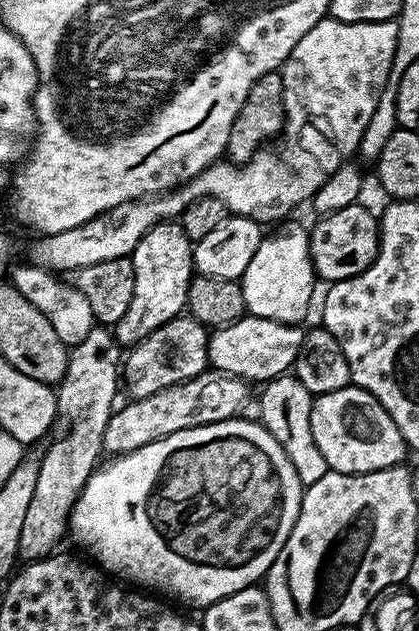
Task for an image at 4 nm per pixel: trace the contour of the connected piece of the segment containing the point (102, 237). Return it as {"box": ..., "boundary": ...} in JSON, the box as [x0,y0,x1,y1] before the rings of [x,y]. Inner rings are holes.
{"box":[27,18,398,274],"boundary":[[[331,18],[320,20],[318,26],[314,26],[314,30],[310,30],[310,34],[304,35],[302,42],[298,42],[298,46],[294,46],[294,50],[290,50],[290,54],[284,59],[284,66],[280,72],[280,77],[282,78],[282,98],[284,99],[284,130],[282,139],[279,141],[279,143],[281,142],[280,156],[276,152],[271,152],[271,147],[264,146],[261,147],[259,152],[255,152],[244,164],[238,165],[231,162],[217,162],[211,164],[206,171],[199,172],[193,180],[180,185],[179,188],[173,191],[162,192],[158,196],[146,196],[143,200],[132,200],[128,204],[123,204],[122,206],[112,209],[111,212],[105,212],[102,216],[94,217],[94,219],[90,222],[86,222],[82,226],[74,226],[74,230],[62,230],[58,234],[50,234],[49,236],[41,235],[29,246],[27,259],[40,268],[47,268],[57,274],[70,274],[75,268],[94,266],[94,262],[110,262],[114,258],[122,258],[123,256],[131,257],[132,251],[138,246],[138,242],[152,227],[156,224],[175,221],[180,213],[183,212],[184,208],[190,206],[190,202],[194,202],[198,198],[218,198],[218,202],[222,202],[226,205],[231,215],[245,216],[246,218],[256,221],[256,223],[261,226],[267,226],[271,220],[274,220],[273,222],[280,222],[285,218],[291,217],[293,215],[291,212],[295,210],[296,204],[307,205],[322,186],[322,182],[326,182],[326,178],[330,178],[330,174],[334,174],[334,170],[338,170],[349,158],[357,155],[362,134],[366,130],[366,126],[370,126],[370,117],[374,115],[374,110],[378,106],[378,98],[382,94],[382,90],[388,81],[390,66],[394,62],[394,54],[396,53],[397,46],[398,26],[396,25],[396,20],[376,22],[344,22]]]}

